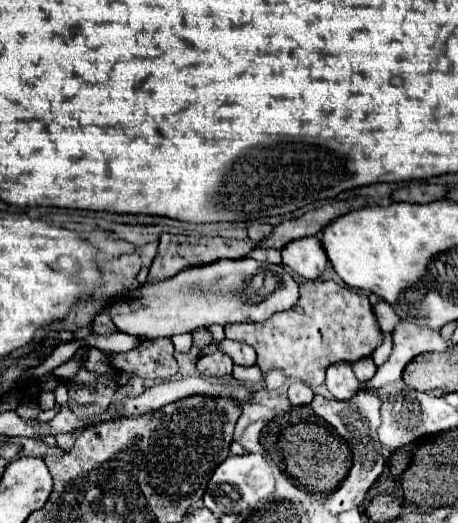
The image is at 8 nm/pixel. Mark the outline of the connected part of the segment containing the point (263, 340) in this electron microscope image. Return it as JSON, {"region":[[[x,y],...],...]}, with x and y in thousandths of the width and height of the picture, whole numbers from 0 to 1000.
{"region":[[[688,533],[653,541],[653,576],[640,591],[600,598],[570,618],[491,621],[491,644],[539,656],[561,671],[561,702],[574,721],[579,713],[609,706],[622,721],[692,740],[710,732],[710,709],[718,698],[740,690],[775,694],[810,683],[836,652],[836,633],[797,560],[745,549],[723,533]]]}

